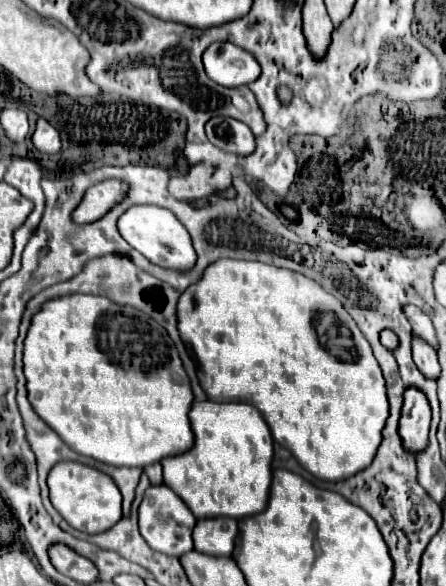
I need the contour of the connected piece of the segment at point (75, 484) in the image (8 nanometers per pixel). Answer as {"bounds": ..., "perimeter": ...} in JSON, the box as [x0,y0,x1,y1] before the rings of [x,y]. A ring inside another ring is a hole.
{"bounds":[47,461,121,533],"perimeter":[[[61,461],[49,471],[47,485],[49,499],[57,509],[57,513],[79,531],[103,533],[121,519],[121,493],[115,481],[93,467],[75,461]]]}

